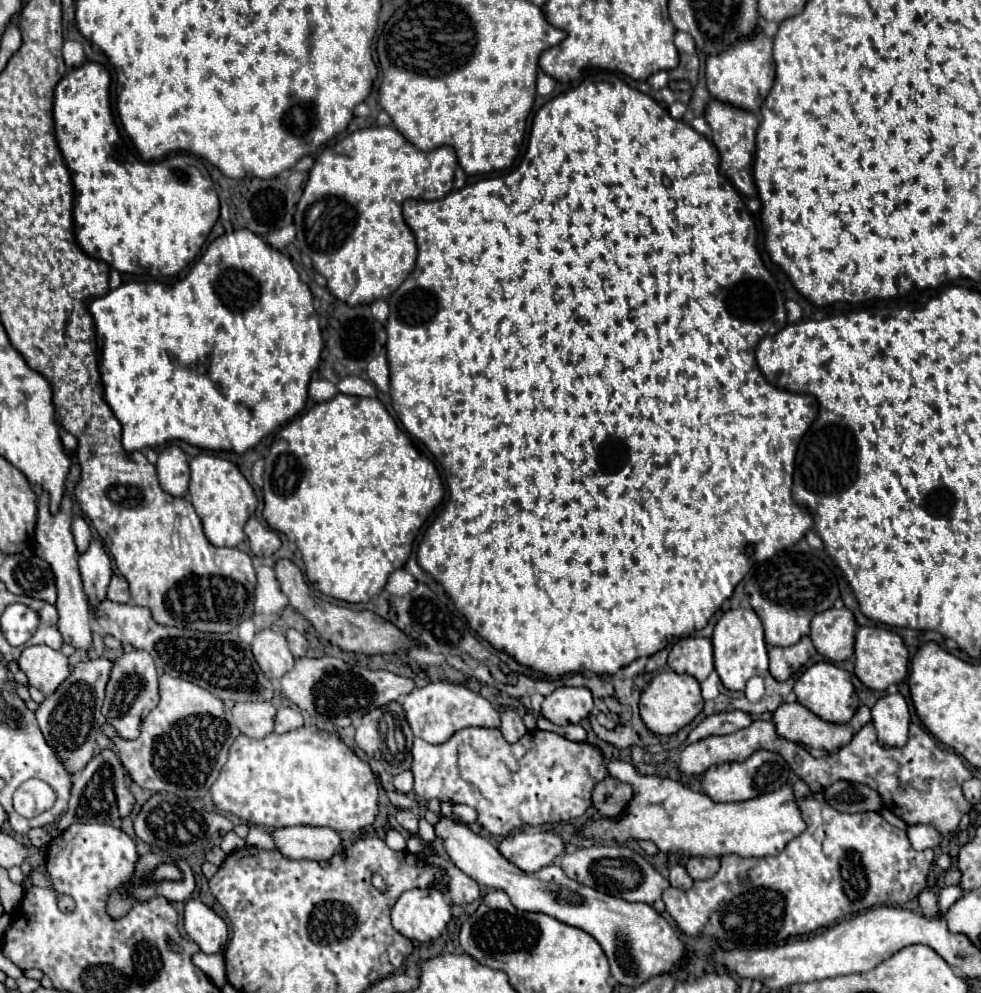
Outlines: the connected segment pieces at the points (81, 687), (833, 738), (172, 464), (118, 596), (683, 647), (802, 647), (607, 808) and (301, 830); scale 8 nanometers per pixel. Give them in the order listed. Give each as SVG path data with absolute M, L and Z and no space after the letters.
M93 659L93 661L81 661L75 665L71 675L57 687L57 691L49 697L45 697L43 703L39 703L35 715L37 723L47 739L47 743L57 751L57 755L65 761L65 767L75 773L83 769L89 759L93 757L93 751L97 747L95 735L97 725L101 717L101 703L105 697L105 685L111 671L109 659Z
M783 703L775 713L773 713L773 723L777 727L777 735L781 735L783 739L789 739L797 745L805 745L813 749L813 757L825 757L831 753L837 753L843 745L849 743L849 739L865 725L871 721L871 711L869 707L859 707L855 717L845 723L845 725L835 725L835 723L827 723L823 719L819 719L815 713L811 713L807 707L799 705L799 703Z
M169 445L159 453L157 475L159 475L161 487L169 495L173 495L173 497L187 495L189 461L187 461L187 455L181 451L181 447Z
M113 575L109 589L107 589L107 599L115 603L129 603L129 583L121 575Z
M705 637L679 639L669 651L667 665L675 673L687 673L697 681L705 681L713 667L713 643Z
M803 637L791 647L771 647L769 649L769 673L777 681L787 681L815 655L815 647L809 637Z
M609 775L593 789L593 807L603 817L617 817L625 811L631 797L631 785L621 783L619 779Z
M293 825L293 827L277 827L269 833L279 853L293 861L299 859L329 861L335 853L343 849L341 837L329 827Z

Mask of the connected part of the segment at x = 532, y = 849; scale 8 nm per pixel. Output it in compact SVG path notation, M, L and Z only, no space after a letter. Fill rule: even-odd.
M551 826L522 829L499 843L499 853L521 871L539 871L565 851L561 837L553 835Z

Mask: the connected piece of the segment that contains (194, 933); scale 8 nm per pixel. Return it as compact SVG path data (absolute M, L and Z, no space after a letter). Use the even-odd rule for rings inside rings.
M199 899L185 903L185 931L203 953L221 953L229 939L225 921Z

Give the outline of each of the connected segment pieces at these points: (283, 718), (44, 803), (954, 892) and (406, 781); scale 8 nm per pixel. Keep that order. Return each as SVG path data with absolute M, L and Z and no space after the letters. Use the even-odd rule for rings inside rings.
M279 707L277 717L275 717L275 733L287 733L293 729L303 727L303 717L299 711L289 709L289 707Z
M41 779L25 781L13 795L15 811L23 817L32 818L48 810L55 803L55 791Z
M943 887L943 889L939 891L939 897L937 897L939 909L941 909L941 911L947 911L961 895L963 895L961 887Z
M403 771L403 773L395 775L395 777L393 777L393 785L395 785L397 791L409 793L411 787L413 787L413 773L411 773L411 771Z

